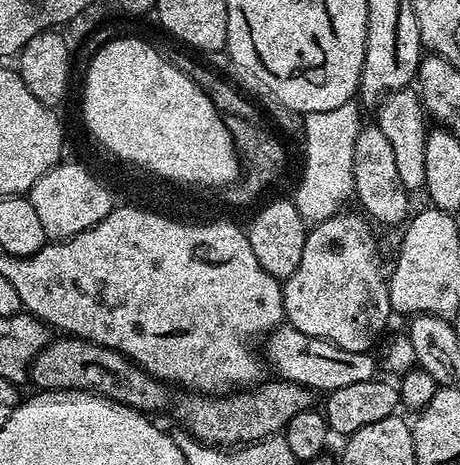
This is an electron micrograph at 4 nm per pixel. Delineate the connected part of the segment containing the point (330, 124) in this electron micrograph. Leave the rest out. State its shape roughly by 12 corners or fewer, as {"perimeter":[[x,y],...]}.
{"perimeter":[[361,107],[303,115],[294,201],[309,227],[353,201]]}

